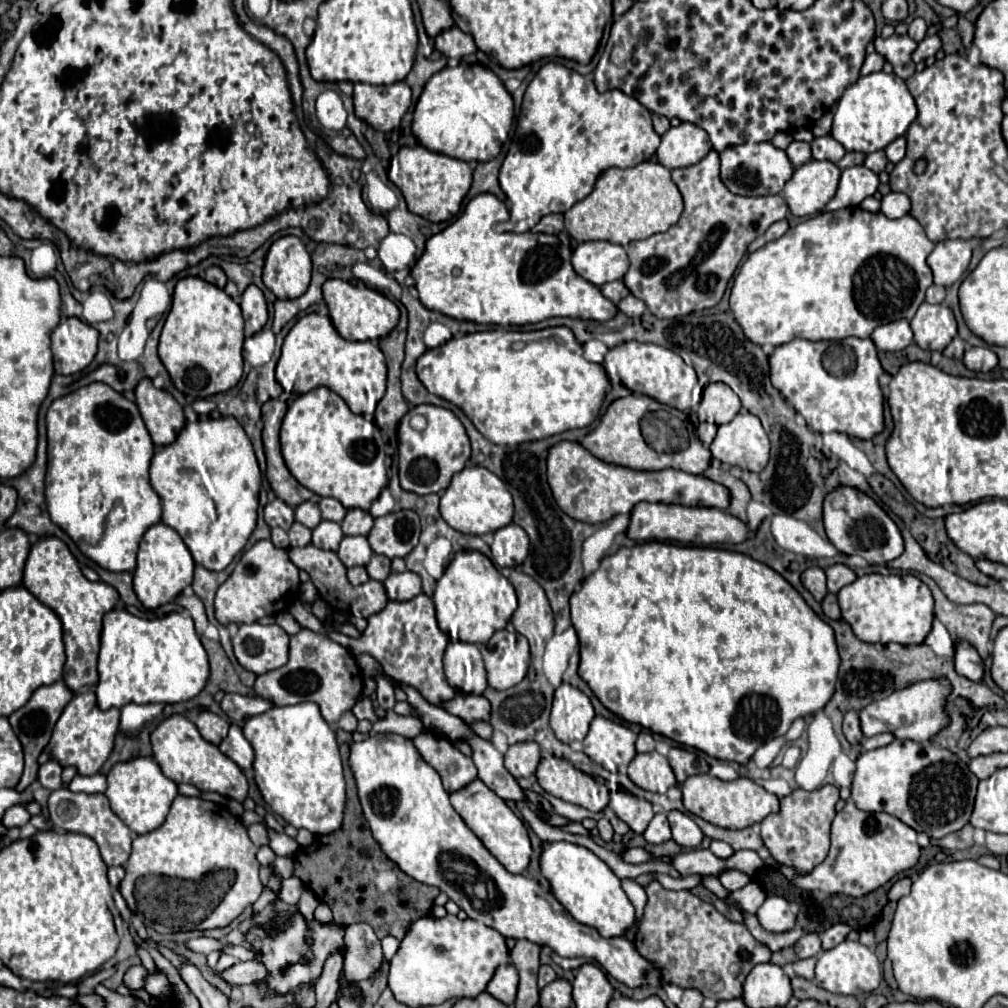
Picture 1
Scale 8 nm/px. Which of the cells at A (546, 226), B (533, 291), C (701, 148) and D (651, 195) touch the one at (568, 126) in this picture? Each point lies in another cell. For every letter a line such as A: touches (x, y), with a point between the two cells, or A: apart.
A: touches (544, 216)
B: touches (507, 220)
C: touches (659, 144)
D: touches (599, 176)

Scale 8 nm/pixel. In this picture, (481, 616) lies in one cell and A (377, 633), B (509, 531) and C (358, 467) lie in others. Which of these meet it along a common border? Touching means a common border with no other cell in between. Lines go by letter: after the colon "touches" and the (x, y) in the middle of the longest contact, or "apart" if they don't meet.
A: touches (437, 621)
B: touches (494, 563)
C: apart

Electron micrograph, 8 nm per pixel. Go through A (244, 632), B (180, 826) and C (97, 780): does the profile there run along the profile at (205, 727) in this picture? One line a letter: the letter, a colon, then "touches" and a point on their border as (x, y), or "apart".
A: apart
B: apart
C: apart

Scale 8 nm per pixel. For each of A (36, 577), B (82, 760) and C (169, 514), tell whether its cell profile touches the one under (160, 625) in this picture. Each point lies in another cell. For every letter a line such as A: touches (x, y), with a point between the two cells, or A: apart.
A: touches (100, 646)
B: touches (102, 708)
C: apart

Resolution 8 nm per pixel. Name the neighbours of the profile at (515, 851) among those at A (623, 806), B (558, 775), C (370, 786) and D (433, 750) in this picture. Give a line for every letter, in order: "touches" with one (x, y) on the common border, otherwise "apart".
A: apart
B: apart
C: touches (479, 838)
D: touches (463, 787)

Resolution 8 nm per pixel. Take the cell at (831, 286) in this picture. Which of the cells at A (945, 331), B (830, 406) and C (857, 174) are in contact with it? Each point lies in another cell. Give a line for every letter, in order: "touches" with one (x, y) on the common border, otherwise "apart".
A: touches (916, 310)
B: touches (821, 340)
C: touches (842, 208)

